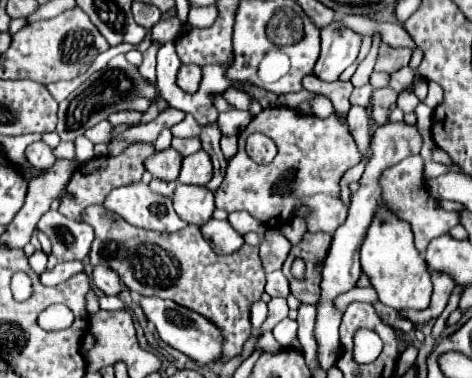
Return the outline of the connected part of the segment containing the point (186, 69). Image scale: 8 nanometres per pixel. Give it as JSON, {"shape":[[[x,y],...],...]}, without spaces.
{"shape":[[[181,63],[181,69],[177,73],[177,85],[185,93],[195,93],[201,81],[201,67],[199,65],[185,65]]]}

